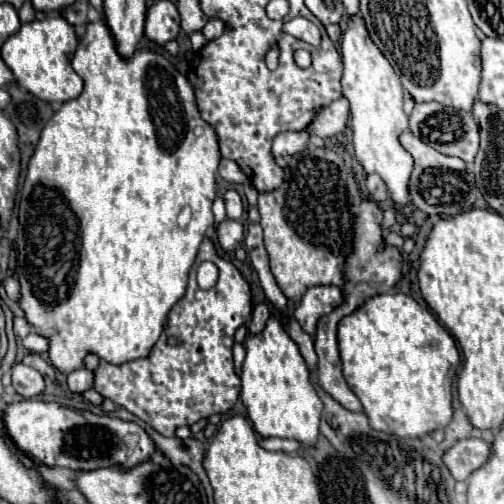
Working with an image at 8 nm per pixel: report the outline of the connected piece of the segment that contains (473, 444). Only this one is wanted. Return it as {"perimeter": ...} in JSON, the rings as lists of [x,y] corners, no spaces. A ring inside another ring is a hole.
{"perimeter":[[[465,438],[445,452],[443,462],[455,480],[467,480],[479,466],[483,466],[483,462],[487,462],[489,456],[491,444],[487,440]]]}

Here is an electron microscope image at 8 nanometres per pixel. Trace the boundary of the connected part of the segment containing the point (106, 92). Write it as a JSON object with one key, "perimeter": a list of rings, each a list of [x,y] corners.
{"perimeter":[[[105,20],[87,24],[87,34],[79,42],[79,48],[73,56],[73,68],[83,80],[83,92],[75,102],[65,102],[51,120],[45,124],[39,144],[29,160],[29,170],[23,184],[21,204],[19,204],[19,236],[17,236],[17,268],[15,274],[21,282],[21,300],[19,306],[25,312],[27,322],[35,332],[49,340],[49,360],[61,374],[71,374],[73,370],[83,368],[87,354],[97,354],[109,364],[123,364],[137,358],[147,358],[159,340],[169,310],[183,298],[187,288],[189,270],[195,262],[201,242],[207,238],[207,230],[215,224],[211,204],[215,200],[215,174],[221,154],[217,144],[215,130],[201,118],[195,94],[189,80],[169,62],[167,56],[153,50],[137,50],[129,60],[121,58],[115,52],[115,42],[109,34]]]}

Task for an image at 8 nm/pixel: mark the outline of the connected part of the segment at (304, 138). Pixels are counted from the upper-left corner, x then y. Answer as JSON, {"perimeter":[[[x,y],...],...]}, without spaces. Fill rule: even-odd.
{"perimeter":[[[299,130],[299,132],[281,132],[273,140],[273,156],[293,156],[301,150],[307,148],[309,144],[309,130]]]}

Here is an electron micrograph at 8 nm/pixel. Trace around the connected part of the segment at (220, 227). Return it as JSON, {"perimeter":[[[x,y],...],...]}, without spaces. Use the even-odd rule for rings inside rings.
{"perimeter":[[[227,218],[221,224],[217,224],[217,242],[225,252],[237,250],[243,244],[243,238],[245,238],[245,230],[241,222]]]}

